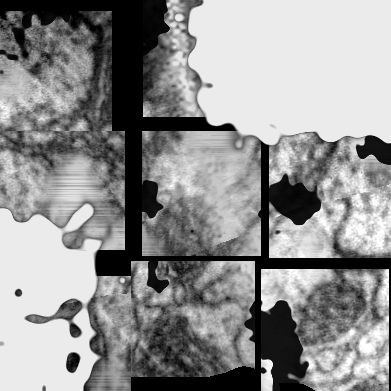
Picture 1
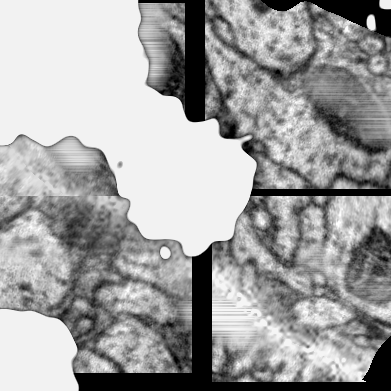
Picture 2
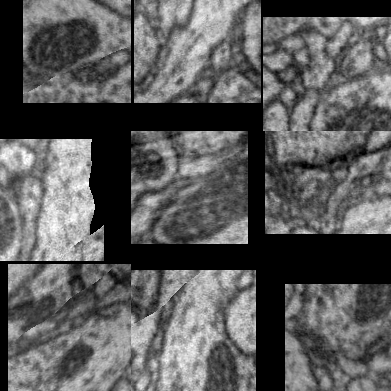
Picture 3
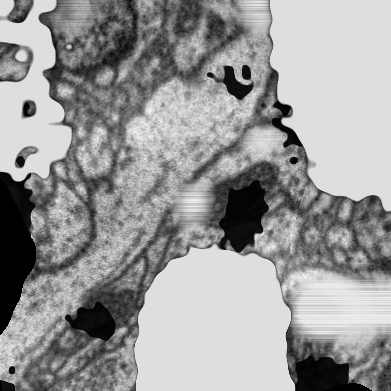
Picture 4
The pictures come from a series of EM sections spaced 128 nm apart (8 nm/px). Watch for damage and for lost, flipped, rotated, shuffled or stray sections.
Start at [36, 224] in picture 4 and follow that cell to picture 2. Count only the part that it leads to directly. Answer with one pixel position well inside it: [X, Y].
[151, 368]

